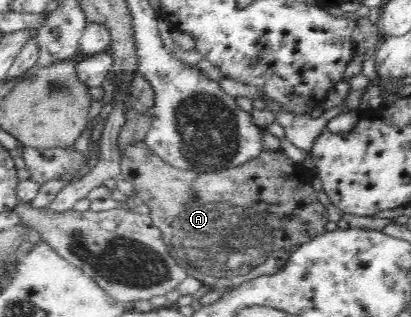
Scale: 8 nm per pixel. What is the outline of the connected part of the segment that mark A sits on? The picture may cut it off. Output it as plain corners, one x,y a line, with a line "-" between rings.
141,140
129,144
122,151
120,168
122,179
133,183
138,197
149,207
151,219
154,226
161,230
170,256
189,276
201,280
220,294
257,278
253,270
265,264
265,258
267,275
277,272
279,264
283,266
299,246
325,234
325,225
330,222
326,208
319,202
313,189
313,171
292,161
283,150
263,148
257,158
241,166
227,171
197,173
167,164

